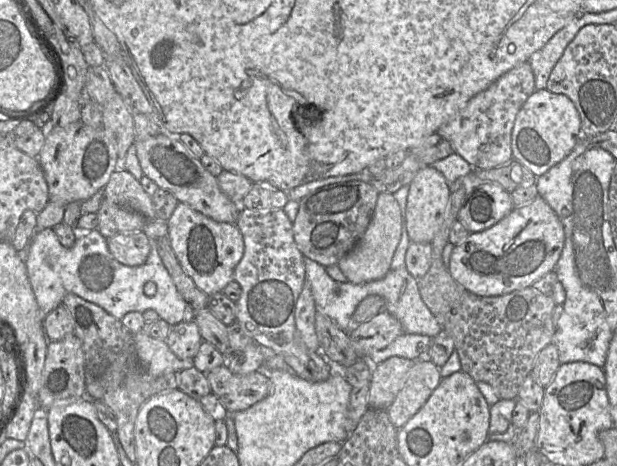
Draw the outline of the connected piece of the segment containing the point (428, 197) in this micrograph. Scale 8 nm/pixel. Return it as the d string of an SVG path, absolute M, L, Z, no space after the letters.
M432 165L423 166L409 184L407 230L411 242L431 243L441 228L451 197L448 181Z

